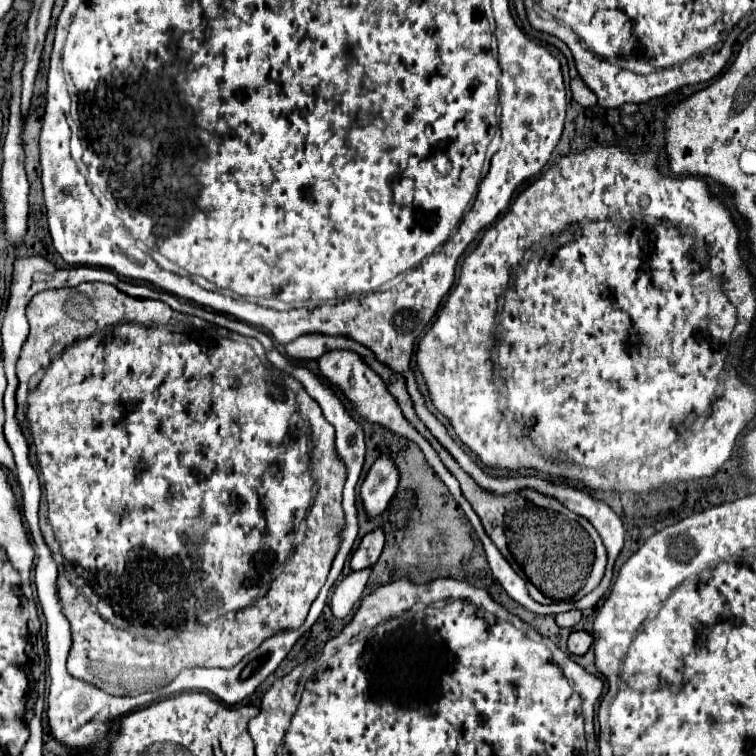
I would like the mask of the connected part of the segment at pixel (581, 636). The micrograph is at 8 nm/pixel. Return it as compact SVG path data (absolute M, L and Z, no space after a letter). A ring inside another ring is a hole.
M576 630L576 632L572 632L570 638L568 638L568 650L570 650L572 654L582 656L582 654L588 652L590 646L592 646L592 634L588 634L586 630Z

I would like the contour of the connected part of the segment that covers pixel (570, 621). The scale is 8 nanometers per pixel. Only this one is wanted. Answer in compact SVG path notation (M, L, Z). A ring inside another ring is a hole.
M568 610L568 612L564 612L564 614L558 614L556 616L556 622L558 622L558 626L566 626L566 628L572 628L574 624L578 624L582 620L582 612L580 610Z

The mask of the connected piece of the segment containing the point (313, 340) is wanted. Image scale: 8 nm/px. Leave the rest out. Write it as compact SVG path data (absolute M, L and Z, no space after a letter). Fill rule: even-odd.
M300 336L300 338L292 340L292 344L286 344L286 352L292 358L316 360L326 352L324 336Z

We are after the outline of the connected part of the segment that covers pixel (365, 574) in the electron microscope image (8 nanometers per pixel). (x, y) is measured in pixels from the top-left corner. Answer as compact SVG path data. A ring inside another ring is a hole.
M364 568L360 572L350 572L336 586L334 596L332 596L332 612L336 618L344 618L352 610L352 606L360 600L370 574L372 574L372 568Z

